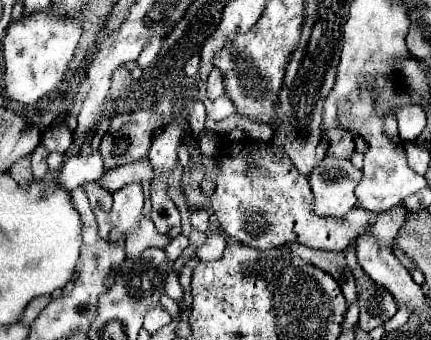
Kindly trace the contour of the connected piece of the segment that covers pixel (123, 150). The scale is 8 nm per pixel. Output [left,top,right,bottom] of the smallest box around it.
[99,88,177,170]

